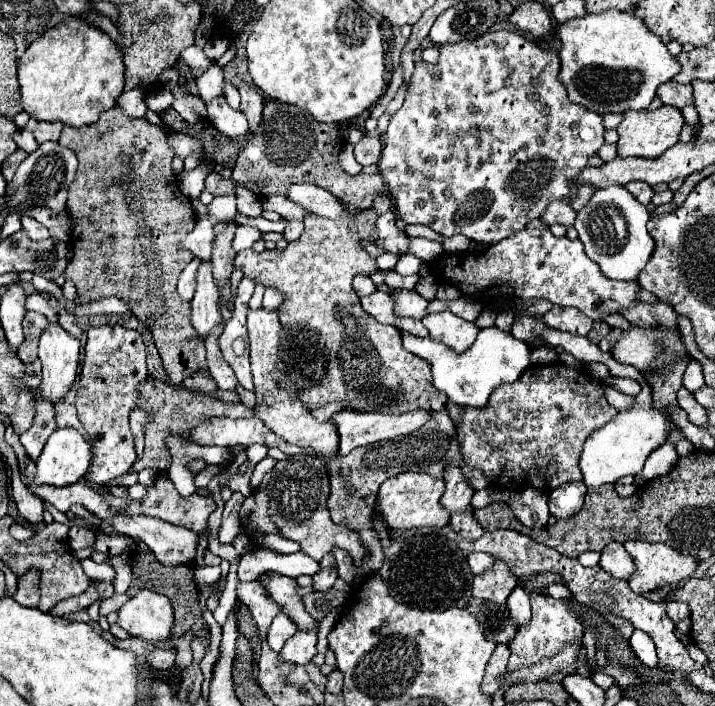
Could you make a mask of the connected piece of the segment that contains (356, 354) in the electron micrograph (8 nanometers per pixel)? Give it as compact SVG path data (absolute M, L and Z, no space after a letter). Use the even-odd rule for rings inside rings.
M346 208L338 220L328 220L328 218L322 218L316 214L306 214L302 236L296 242L290 242L286 246L286 250L282 250L282 252L264 250L262 254L258 254L254 250L242 250L236 254L234 266L242 268L244 276L252 278L254 282L278 288L286 296L284 304L278 308L282 326L298 326L298 324L306 326L306 328L314 330L318 334L318 340L324 344L326 358L328 358L326 376L320 380L318 386L310 386L300 392L300 400L310 410L320 408L322 404L328 404L334 400L344 400L350 404L348 408L364 412L364 392L387 392L395 398L390 400L386 396L378 408L382 412L384 412L384 408L388 408L394 414L418 410L418 408L436 412L436 410L444 408L448 398L444 396L444 392L434 388L430 366L422 358L418 358L412 352L402 348L402 336L394 326L380 324L380 322L376 322L374 316L366 314L360 306L360 298L352 290L354 276L358 276L358 274L368 276L368 272L372 276L374 272L378 272L376 258L364 250L366 244L376 244L376 218L378 218L378 214L374 212L374 208L364 208L364 210L362 208L358 208L358 210ZM384 374L392 374L390 376L390 390L384 388Z

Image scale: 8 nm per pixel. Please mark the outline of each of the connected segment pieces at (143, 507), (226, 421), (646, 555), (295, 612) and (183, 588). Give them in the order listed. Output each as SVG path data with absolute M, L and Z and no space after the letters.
M160 474L158 482L148 488L148 494L142 500L130 502L130 506L122 512L148 514L194 532L202 532L208 526L208 516L214 510L216 502L210 496L200 496L194 492L192 496L182 498L166 474Z
M208 418L204 420L204 424L198 424L196 428L192 428L190 436L192 442L200 444L200 446L234 446L234 444L264 444L268 448L280 448L286 454L314 454L314 450L310 448L298 448L288 444L284 438L276 436L260 418Z
M626 542L624 548L636 562L636 572L628 580L628 586L634 594L652 592L692 578L694 570L698 568L698 558L676 552L668 544Z
M260 576L258 582L270 592L270 596L276 600L278 606L282 606L282 612L288 614L298 630L312 630L318 626L318 622L306 612L302 596L296 592L298 584L294 578L288 576Z
M134 540L136 550L130 554L130 566L132 566L132 584L128 588L128 596L134 596L138 590L148 588L154 592L160 592L164 596L168 596L168 600L172 602L174 608L174 626L172 626L172 634L174 636L184 636L190 626L196 622L198 614L200 614L200 600L198 600L198 588L194 582L194 568L188 564L176 564L176 566L164 566L156 560L156 556L152 556L152 550L142 542L142 540Z

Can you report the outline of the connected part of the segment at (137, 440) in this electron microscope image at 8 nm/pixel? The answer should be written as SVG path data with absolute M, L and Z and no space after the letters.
M134 409L130 413L130 427L134 436L135 450L137 458L141 458L144 450L143 426L149 420L147 412L141 409Z

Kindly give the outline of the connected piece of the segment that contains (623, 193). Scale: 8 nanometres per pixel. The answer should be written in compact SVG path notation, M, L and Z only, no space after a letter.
M608 186L592 194L590 202L578 212L574 228L578 230L586 256L600 266L606 278L636 280L654 250L654 240L646 232L648 220L650 214L646 206L640 204L626 186Z

